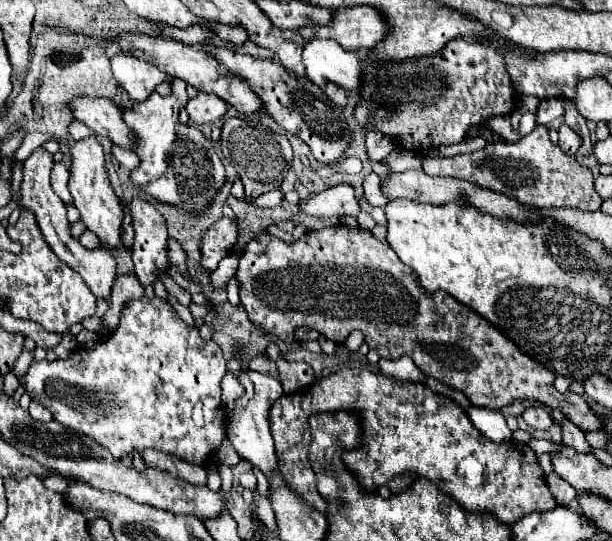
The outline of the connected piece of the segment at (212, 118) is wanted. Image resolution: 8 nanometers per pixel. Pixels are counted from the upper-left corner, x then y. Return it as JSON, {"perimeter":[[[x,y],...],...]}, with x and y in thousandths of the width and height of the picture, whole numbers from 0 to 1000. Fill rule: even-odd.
{"perimeter":[[[324,170],[324,177],[307,185],[304,192],[310,226],[320,233],[356,226],[369,211],[373,200],[376,196],[363,181],[353,181],[353,174],[333,174],[333,170]]]}

